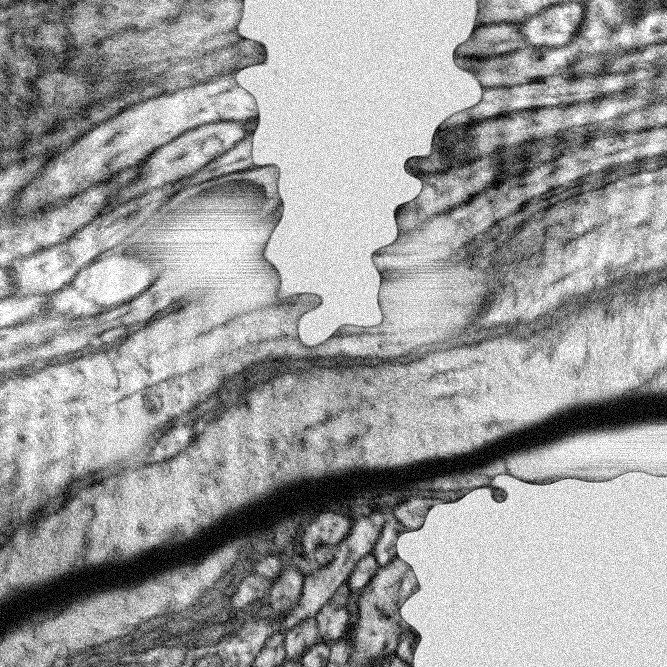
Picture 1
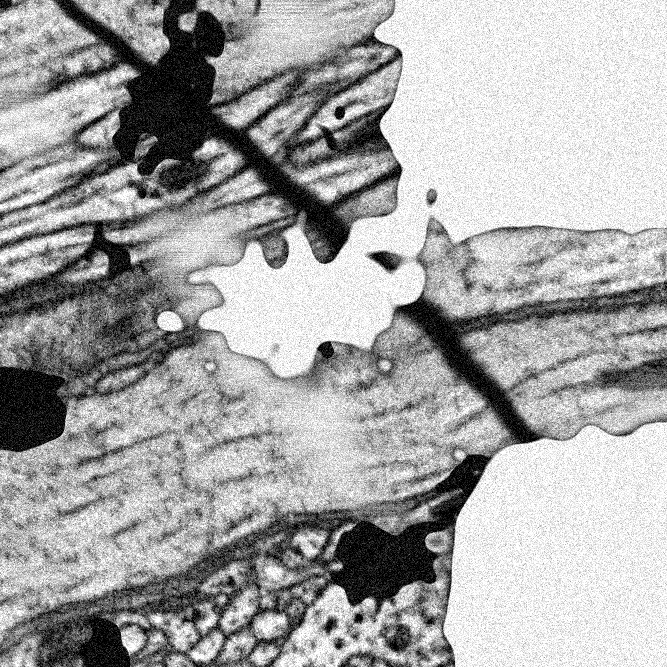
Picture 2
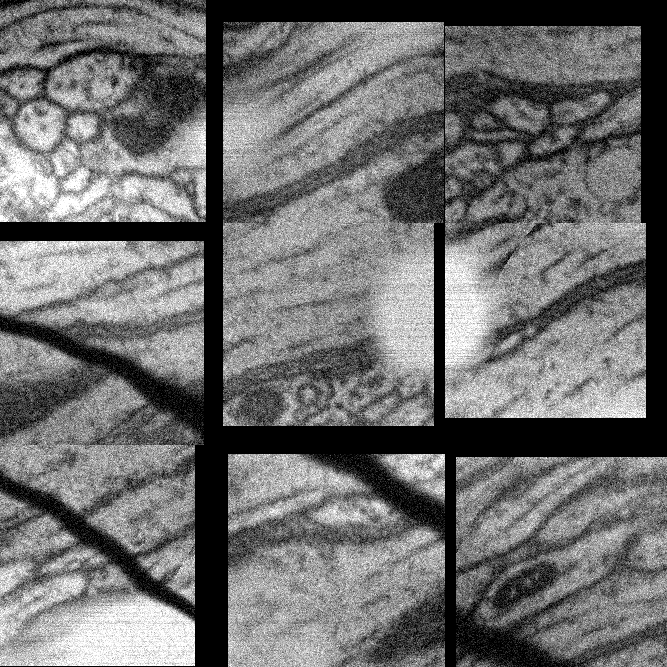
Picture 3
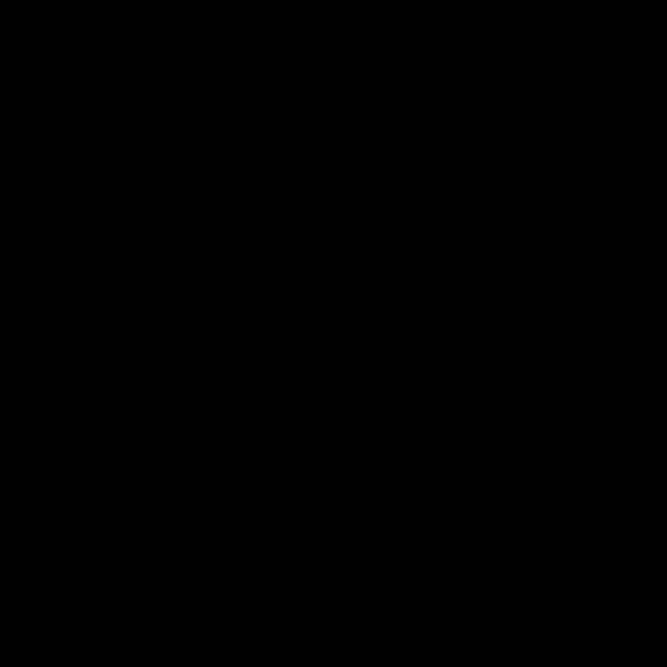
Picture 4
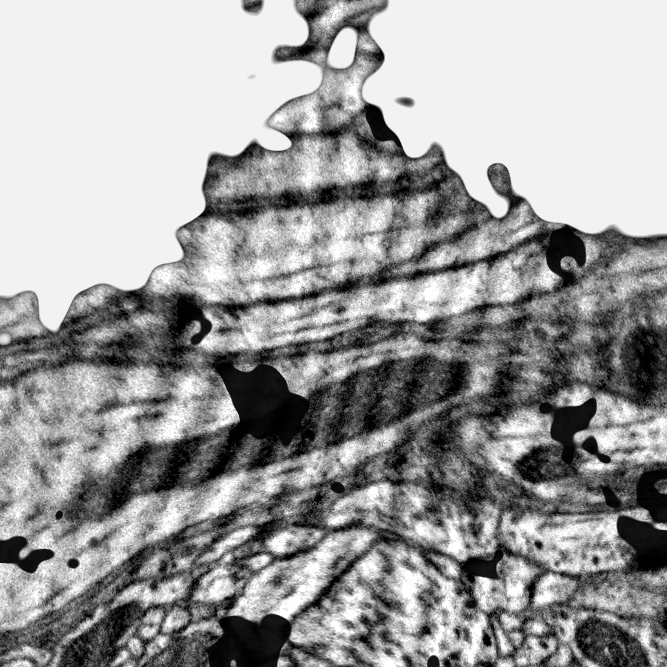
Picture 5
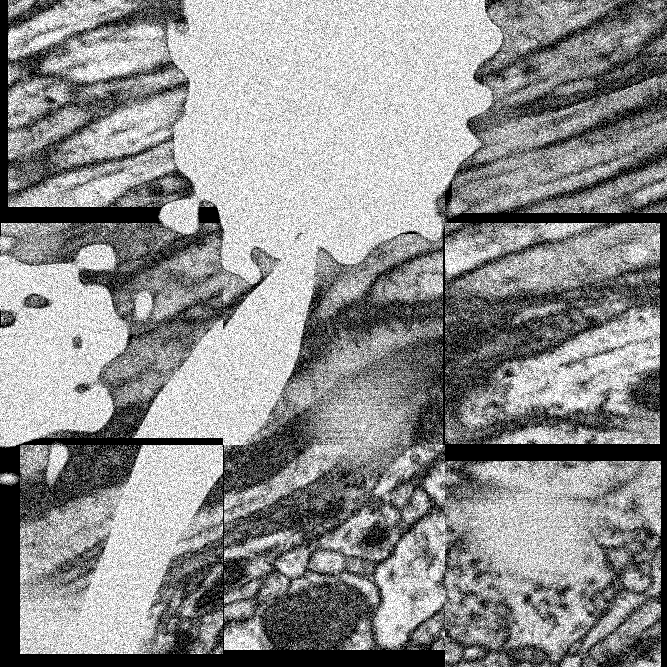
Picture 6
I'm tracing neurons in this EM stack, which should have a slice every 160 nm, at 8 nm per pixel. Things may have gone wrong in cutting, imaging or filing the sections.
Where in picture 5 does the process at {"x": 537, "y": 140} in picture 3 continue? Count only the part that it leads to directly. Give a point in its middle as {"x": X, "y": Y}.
{"x": 221, "y": 584}

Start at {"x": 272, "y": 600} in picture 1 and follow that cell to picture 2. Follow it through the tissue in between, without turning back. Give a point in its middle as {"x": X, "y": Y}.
{"x": 238, "y": 613}

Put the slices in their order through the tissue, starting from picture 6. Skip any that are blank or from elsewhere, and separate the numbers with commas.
6, 5, 3, 2, 1

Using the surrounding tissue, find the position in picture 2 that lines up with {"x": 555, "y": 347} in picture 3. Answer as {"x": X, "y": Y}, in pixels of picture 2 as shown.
{"x": 145, "y": 398}

